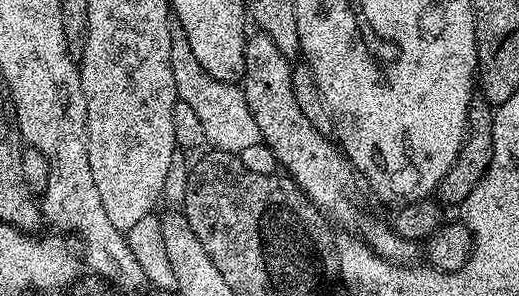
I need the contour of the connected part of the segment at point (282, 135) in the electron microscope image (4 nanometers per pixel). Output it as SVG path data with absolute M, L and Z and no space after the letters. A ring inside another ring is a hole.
M254 34L247 39L246 72L242 75L240 85L252 117L260 128L261 143L267 144L272 154L276 154L285 175L296 181L298 189L317 206L319 212L330 218L335 216L340 223L347 224L350 227L347 229L365 240L380 258L393 264L413 265L418 252L420 256L419 245L396 234L385 219L377 220L354 205L354 165L327 133L321 132L312 126L312 122L308 122L308 118L304 118L296 102L296 94L292 94L291 67L291 61L280 54L280 50L276 50L276 42L272 42L272 38Z

